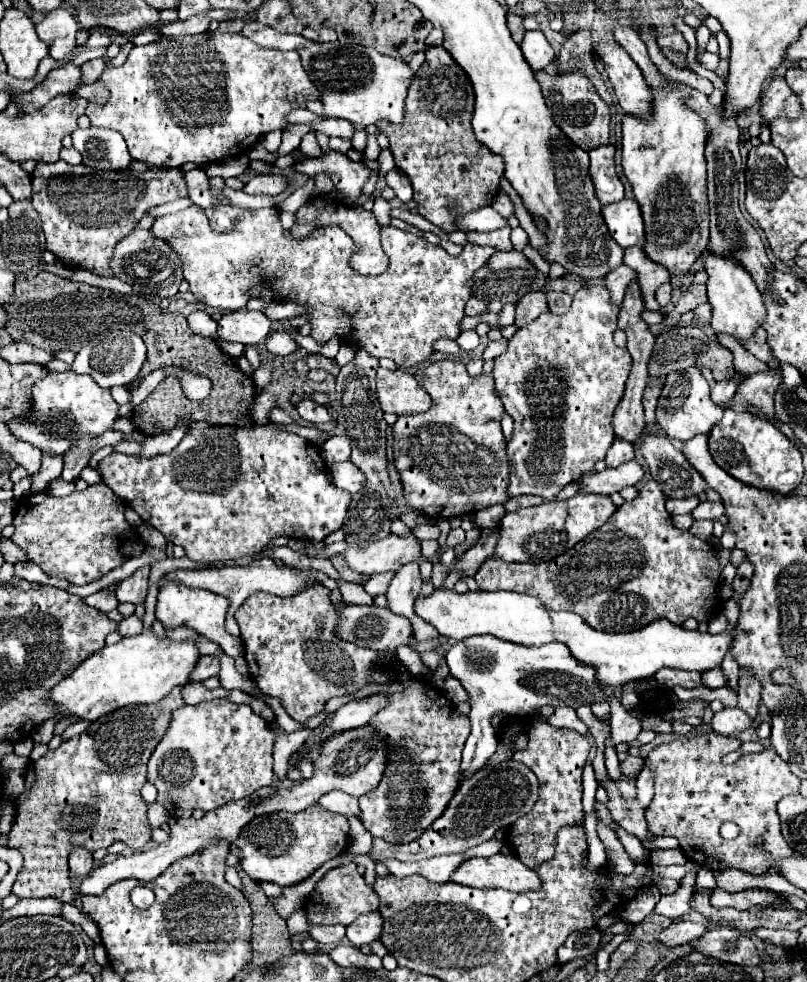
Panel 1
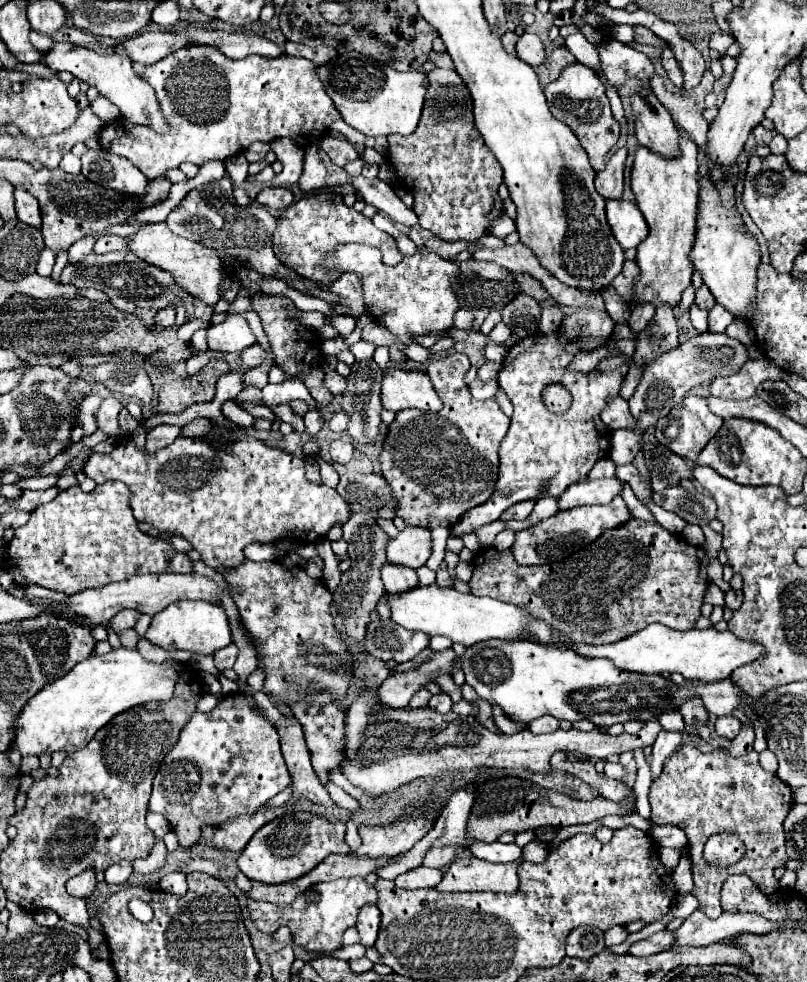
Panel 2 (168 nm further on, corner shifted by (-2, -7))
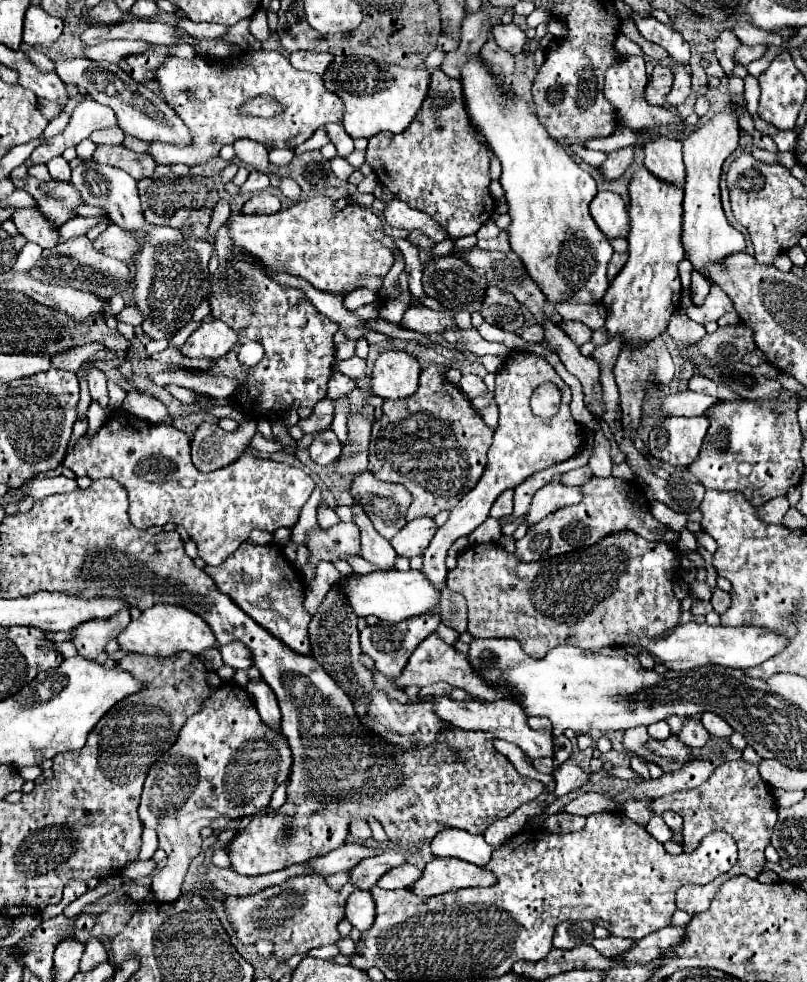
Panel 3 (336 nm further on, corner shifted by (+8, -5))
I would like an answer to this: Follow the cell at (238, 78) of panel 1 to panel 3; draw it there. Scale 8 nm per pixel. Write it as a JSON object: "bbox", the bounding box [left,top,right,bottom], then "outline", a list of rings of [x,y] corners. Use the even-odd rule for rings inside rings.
{"bbox":[150,51,344,165],"outline":[[[246,51],[246,57],[234,57],[228,63],[208,63],[202,57],[194,57],[194,59],[180,59],[180,57],[170,57],[166,59],[164,65],[158,67],[156,71],[156,83],[160,87],[160,91],[164,93],[166,103],[178,113],[178,117],[188,125],[194,141],[188,147],[176,147],[176,145],[168,145],[168,143],[152,143],[150,151],[156,163],[160,165],[172,165],[172,163],[184,163],[184,165],[198,165],[204,163],[212,157],[218,155],[220,147],[226,143],[234,143],[236,139],[252,139],[262,143],[264,147],[268,147],[268,143],[272,143],[272,147],[276,149],[296,149],[298,145],[302,145],[306,139],[312,137],[312,133],[326,123],[334,123],[334,121],[342,121],[342,113],[344,113],[344,105],[342,99],[334,93],[330,93],[324,87],[324,81],[320,75],[308,73],[308,71],[298,71],[290,65],[290,61],[280,53],[280,51]],[[256,95],[270,95],[276,101],[280,101],[284,105],[284,113],[270,117],[270,119],[258,119],[258,117],[242,117],[238,113],[238,107],[242,103],[246,103],[248,99],[256,97]]]}

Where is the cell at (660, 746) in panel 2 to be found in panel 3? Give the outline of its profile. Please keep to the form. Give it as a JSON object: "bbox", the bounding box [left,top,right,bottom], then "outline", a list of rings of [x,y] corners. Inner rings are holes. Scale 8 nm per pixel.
{"bbox":[648,721,670,739],"outline":[[[658,721],[648,727],[648,735],[654,739],[666,739],[666,737],[670,737],[670,729],[668,729],[666,721]]]}

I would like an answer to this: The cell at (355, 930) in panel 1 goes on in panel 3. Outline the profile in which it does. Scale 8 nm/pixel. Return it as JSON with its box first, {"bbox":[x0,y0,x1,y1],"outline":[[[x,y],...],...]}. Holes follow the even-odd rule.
{"bbox":[346,891,374,931],"outline":[[[354,891],[346,901],[346,919],[360,931],[374,923],[374,899],[370,891]]]}

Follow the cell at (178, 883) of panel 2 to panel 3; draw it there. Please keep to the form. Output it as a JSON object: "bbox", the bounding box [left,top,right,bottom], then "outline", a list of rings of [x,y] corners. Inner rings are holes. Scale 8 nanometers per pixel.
{"bbox":[140,683,292,903],"outline":[[[224,683],[214,691],[214,695],[204,703],[202,711],[192,715],[182,727],[178,741],[166,751],[148,771],[142,799],[140,799],[140,821],[144,827],[150,827],[158,835],[158,847],[166,851],[166,865],[152,879],[152,893],[162,903],[176,901],[182,891],[182,881],[188,871],[190,861],[200,853],[202,827],[224,829],[234,819],[244,819],[260,813],[268,803],[278,785],[288,779],[292,767],[292,753],[288,741],[282,733],[274,733],[274,729],[266,729],[258,711],[254,709],[254,701],[246,689],[236,683]]]}

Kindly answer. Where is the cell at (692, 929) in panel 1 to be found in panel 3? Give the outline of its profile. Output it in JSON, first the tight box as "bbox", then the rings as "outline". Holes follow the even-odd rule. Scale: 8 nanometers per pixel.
{"bbox":[590,937,634,957],"outline":[[[606,937],[606,939],[594,939],[590,945],[594,949],[598,949],[598,953],[602,953],[604,957],[618,957],[620,953],[630,949],[634,945],[634,941],[632,939],[620,939],[620,937]]]}

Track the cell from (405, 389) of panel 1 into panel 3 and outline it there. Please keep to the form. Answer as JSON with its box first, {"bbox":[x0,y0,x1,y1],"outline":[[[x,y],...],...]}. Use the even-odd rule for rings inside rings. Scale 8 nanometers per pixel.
{"bbox":[372,351,420,399],"outline":[[[406,351],[382,353],[372,371],[372,391],[382,399],[404,399],[416,393],[420,365]]]}

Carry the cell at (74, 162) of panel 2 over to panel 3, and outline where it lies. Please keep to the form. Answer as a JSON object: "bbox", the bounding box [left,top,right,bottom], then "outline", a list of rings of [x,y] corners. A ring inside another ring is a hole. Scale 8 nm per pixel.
{"bbox":[46,157,70,181],"outline":[[[64,157],[52,159],[50,163],[46,163],[46,167],[48,167],[52,179],[56,179],[56,181],[70,181],[70,165],[68,165],[68,161]]]}

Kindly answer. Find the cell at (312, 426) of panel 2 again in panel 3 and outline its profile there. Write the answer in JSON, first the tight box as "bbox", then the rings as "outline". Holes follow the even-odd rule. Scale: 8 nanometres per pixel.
{"bbox":[298,397,334,433],"outline":[[[328,397],[324,398],[314,408],[314,413],[306,419],[298,421],[298,427],[304,433],[318,433],[326,427],[330,427],[334,417],[334,405]]]}

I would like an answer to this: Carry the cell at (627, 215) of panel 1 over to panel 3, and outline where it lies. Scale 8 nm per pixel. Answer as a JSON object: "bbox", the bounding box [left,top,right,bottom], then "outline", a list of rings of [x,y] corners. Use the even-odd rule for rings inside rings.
{"bbox":[590,191,628,237],"outline":[[[598,191],[598,195],[590,203],[590,215],[606,237],[628,235],[628,211],[618,193]]]}

